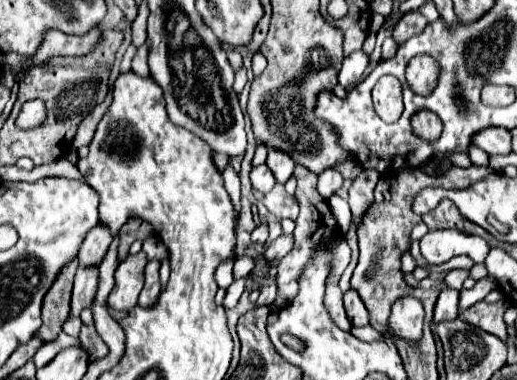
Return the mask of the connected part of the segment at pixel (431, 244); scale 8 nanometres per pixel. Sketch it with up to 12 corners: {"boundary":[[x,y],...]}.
{"boundary":[[457,229],[429,231],[421,255],[443,265],[457,255],[483,263],[489,245]]}

